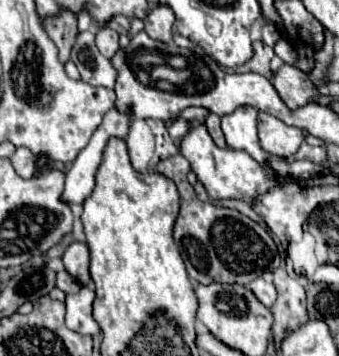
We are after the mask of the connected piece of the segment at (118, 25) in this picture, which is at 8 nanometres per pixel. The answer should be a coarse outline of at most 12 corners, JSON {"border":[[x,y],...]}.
{"border":[[115,16],[107,26],[129,36],[129,22],[125,16]]}

